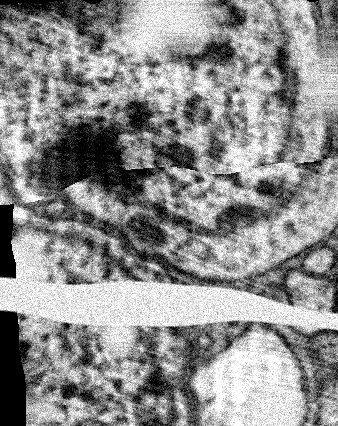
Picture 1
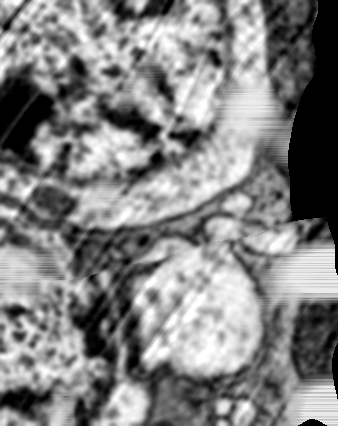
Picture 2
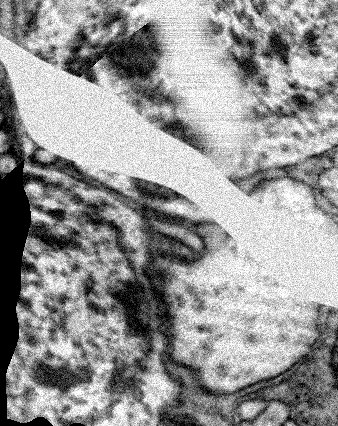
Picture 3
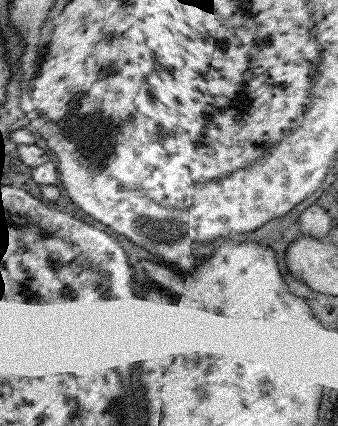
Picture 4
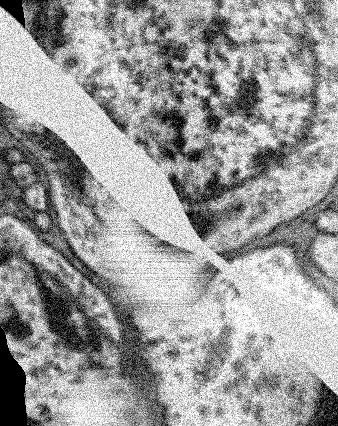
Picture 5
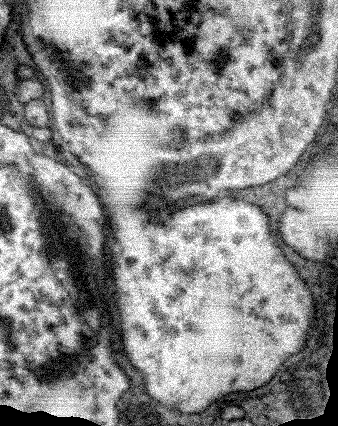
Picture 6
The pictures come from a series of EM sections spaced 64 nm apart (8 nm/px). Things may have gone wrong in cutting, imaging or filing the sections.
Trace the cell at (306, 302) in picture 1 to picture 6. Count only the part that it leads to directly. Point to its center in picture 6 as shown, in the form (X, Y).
(303, 232)

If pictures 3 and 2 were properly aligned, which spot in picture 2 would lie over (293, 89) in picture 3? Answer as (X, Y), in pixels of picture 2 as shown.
(179, 122)

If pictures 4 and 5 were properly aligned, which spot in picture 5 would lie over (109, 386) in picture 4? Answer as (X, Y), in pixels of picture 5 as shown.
(111, 354)

